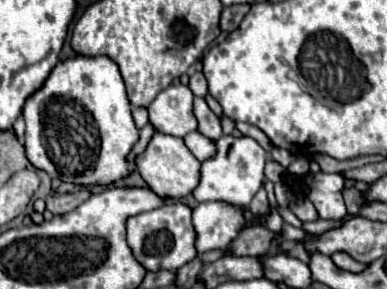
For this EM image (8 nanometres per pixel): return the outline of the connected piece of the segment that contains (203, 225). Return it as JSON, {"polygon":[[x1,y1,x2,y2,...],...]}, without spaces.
{"polygon":[[215,202,199,204,197,208,193,208,193,228,195,228,195,248,197,248,197,252,203,254,207,250,225,248,239,234,243,224,245,224,245,220,243,220,241,208,231,208,231,204,215,204]]}

